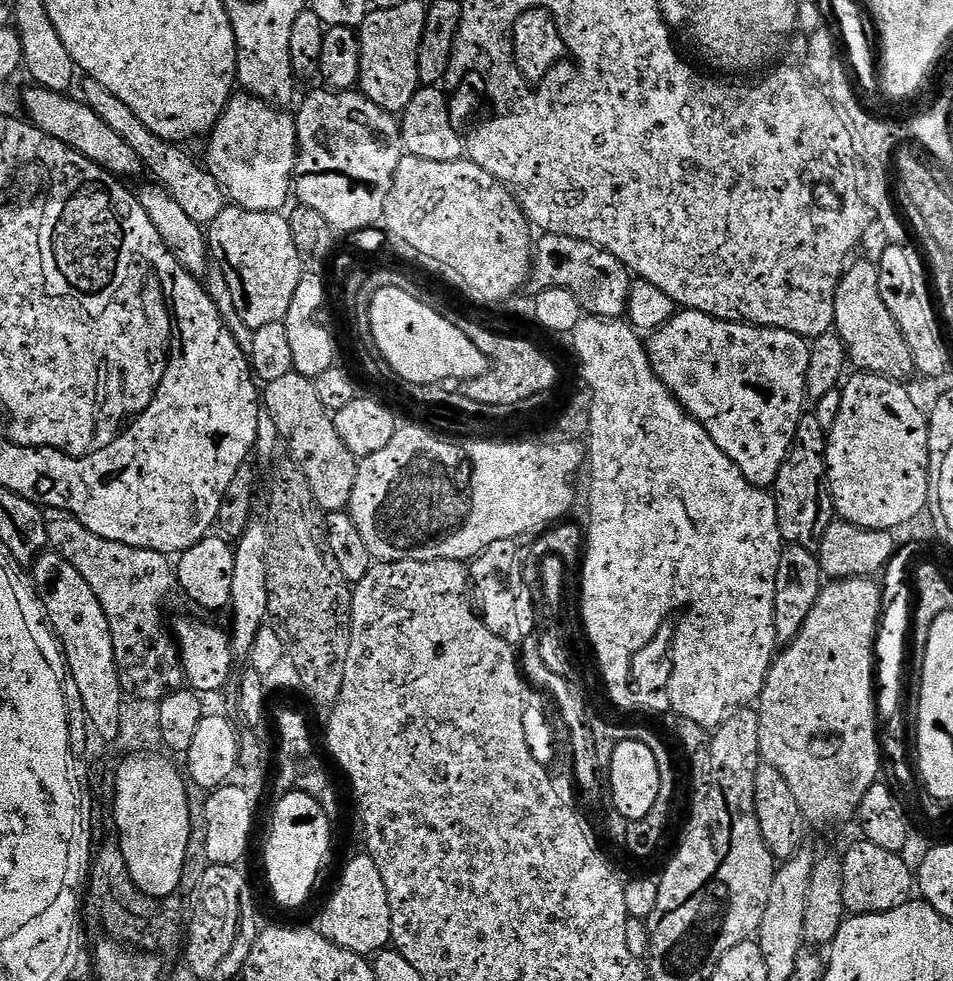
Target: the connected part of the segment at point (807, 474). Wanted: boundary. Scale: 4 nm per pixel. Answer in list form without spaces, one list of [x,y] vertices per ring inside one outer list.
[[[803,413],[797,421],[793,438],[789,441],[786,458],[781,462],[772,483],[772,497],[776,508],[776,528],[781,539],[802,546],[815,528],[818,510],[812,505],[814,492],[825,477],[824,446],[825,429],[821,428],[821,419],[815,413]]]

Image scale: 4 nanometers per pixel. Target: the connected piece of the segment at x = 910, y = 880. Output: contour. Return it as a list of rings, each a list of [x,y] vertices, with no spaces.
[[[867,842],[859,843],[848,853],[843,853],[840,865],[840,886],[845,909],[867,918],[909,903],[911,896],[908,895],[914,892],[914,872],[908,869],[907,862],[903,860],[905,857]]]

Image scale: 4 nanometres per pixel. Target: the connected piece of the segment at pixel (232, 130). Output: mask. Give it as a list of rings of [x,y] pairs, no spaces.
[[[255,94],[233,95],[224,107],[224,113],[216,119],[208,140],[208,163],[206,169],[223,189],[225,197],[237,208],[255,212],[280,212],[283,204],[290,200],[292,169],[297,159],[296,118],[291,111],[279,112],[267,100]]]

